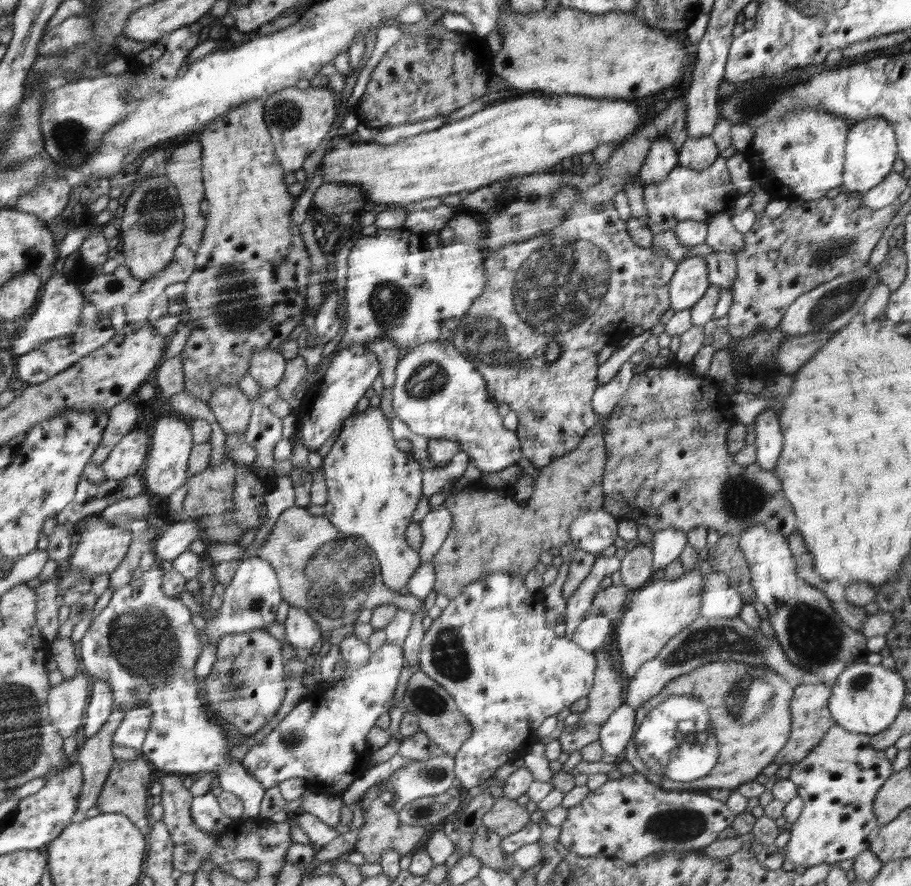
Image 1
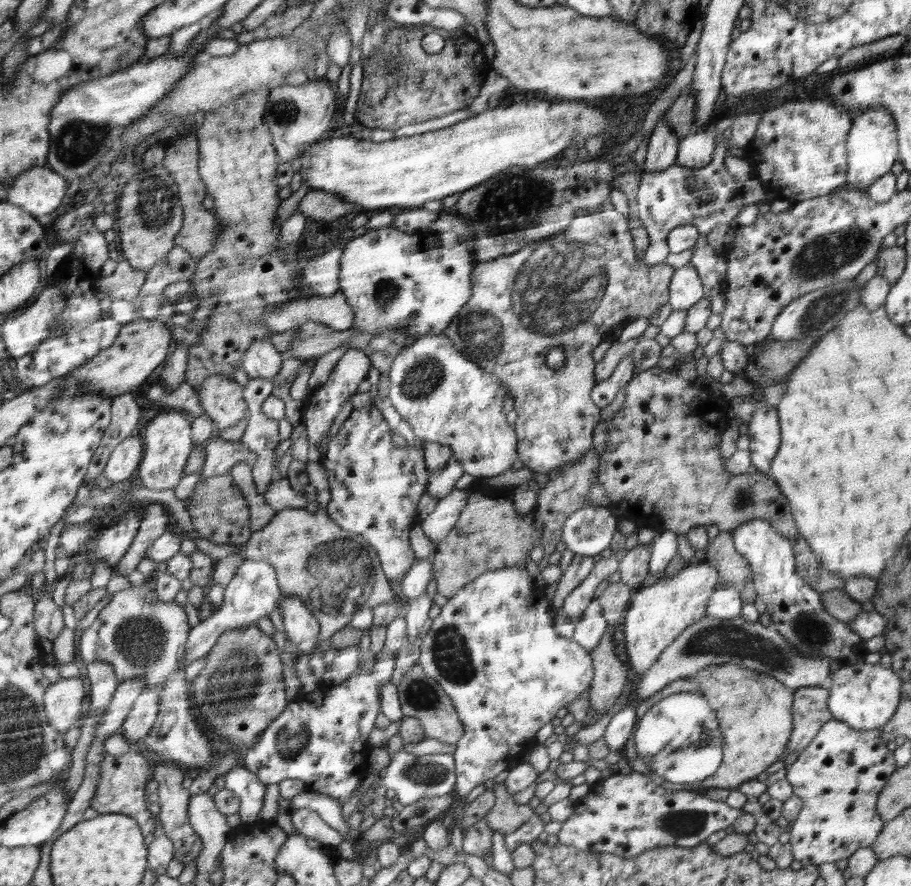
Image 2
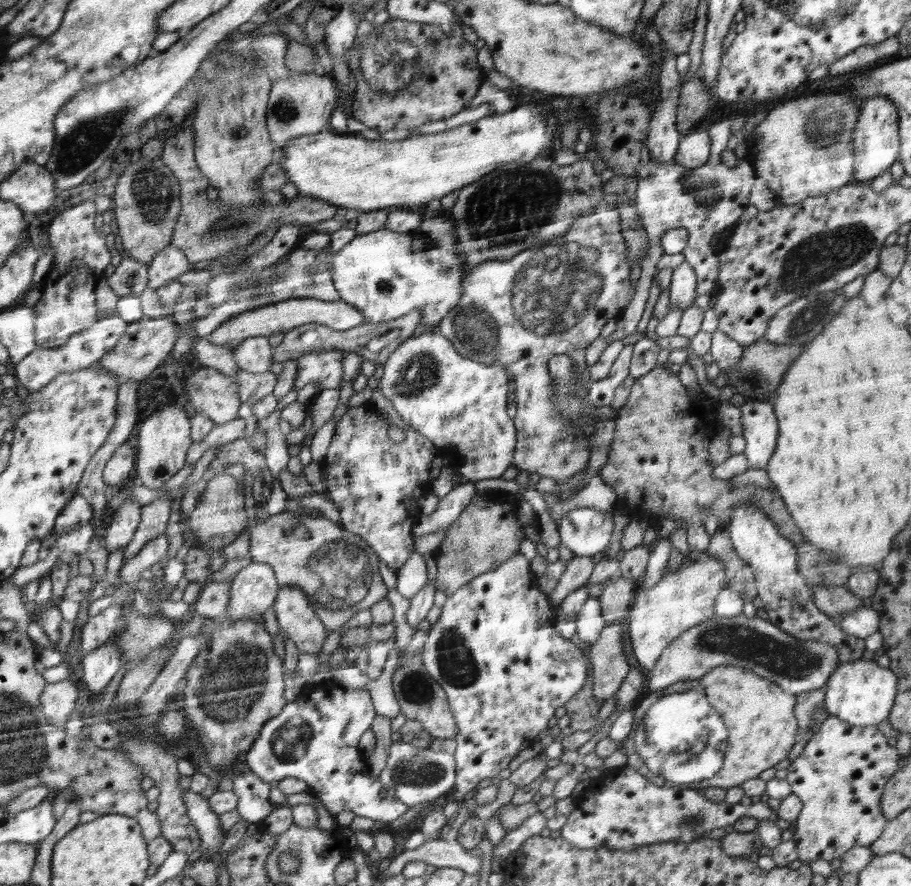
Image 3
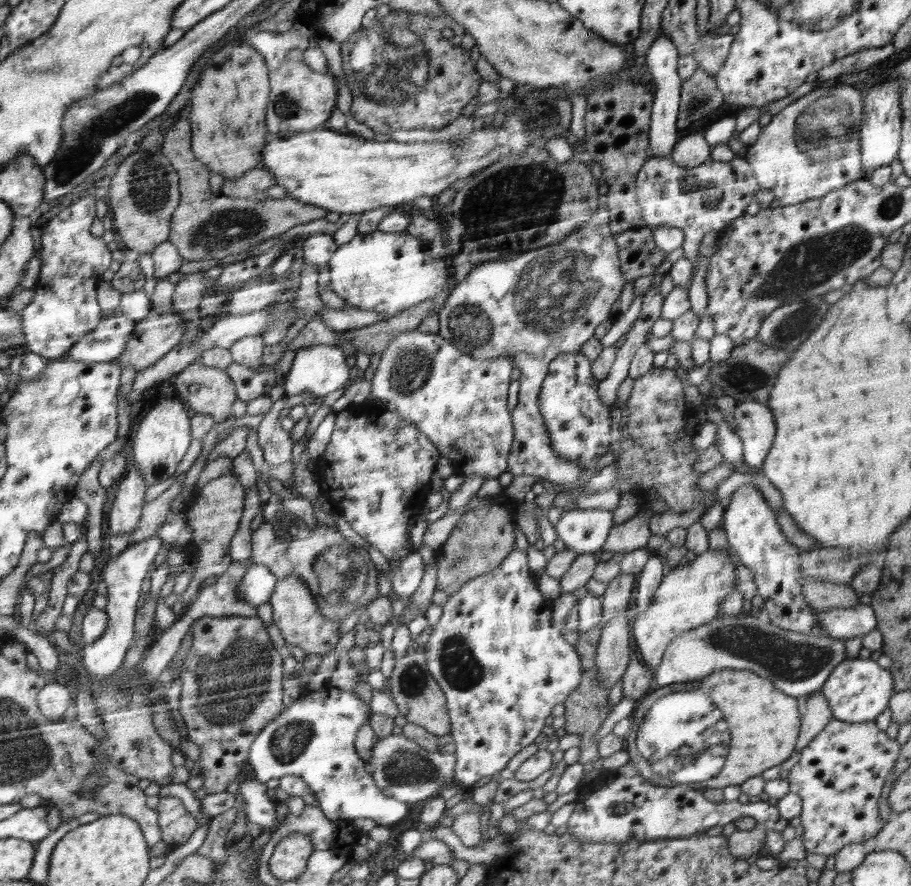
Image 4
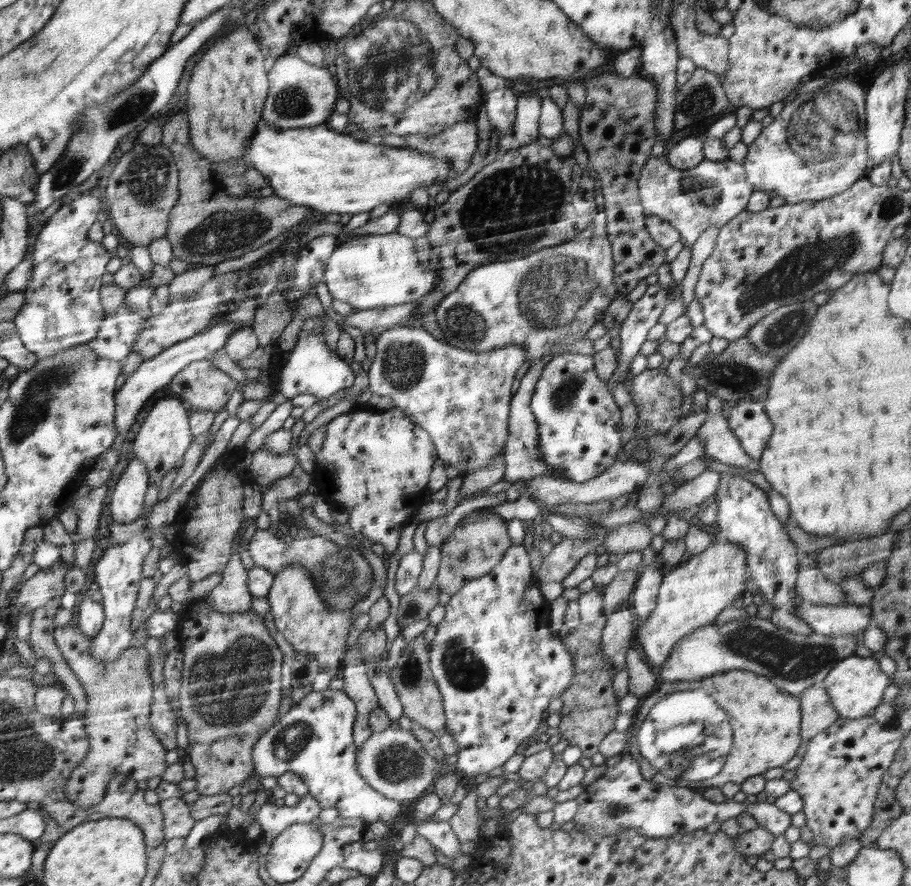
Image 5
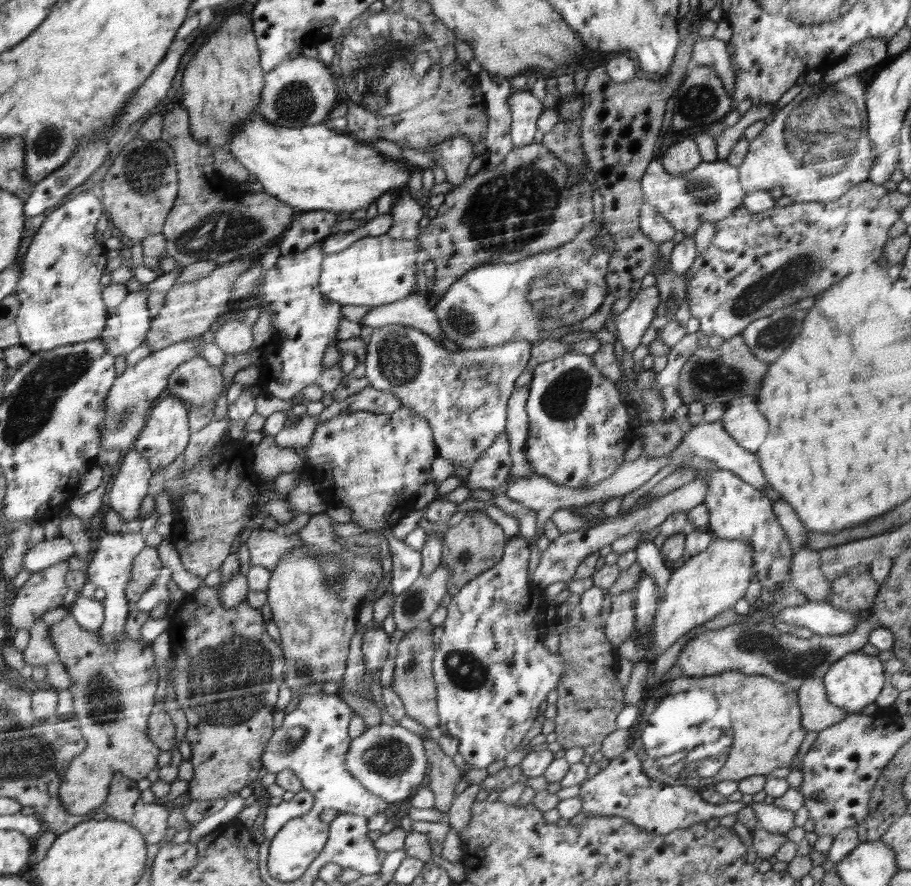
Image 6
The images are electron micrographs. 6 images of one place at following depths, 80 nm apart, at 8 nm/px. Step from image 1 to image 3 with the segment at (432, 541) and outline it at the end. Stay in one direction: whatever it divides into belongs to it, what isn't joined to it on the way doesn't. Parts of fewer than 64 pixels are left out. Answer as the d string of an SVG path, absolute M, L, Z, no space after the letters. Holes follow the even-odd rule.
M466 481L464 484L458 484L444 499L440 499L433 514L418 519L412 530L413 537L432 534L436 530L448 530L452 526L451 522L454 522L470 505L471 500L474 500L474 496L477 496L478 491L474 483Z

